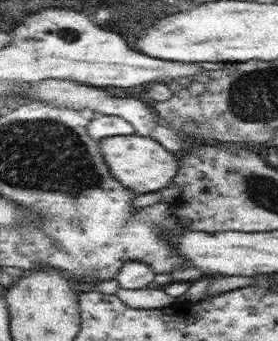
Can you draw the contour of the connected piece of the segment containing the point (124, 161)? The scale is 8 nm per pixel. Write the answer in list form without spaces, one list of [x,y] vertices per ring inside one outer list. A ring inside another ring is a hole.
[[[151,135],[111,136],[101,139],[101,154],[109,165],[113,177],[117,178],[125,188],[133,190],[137,194],[159,191],[171,186],[173,178],[179,169],[179,159],[176,154],[162,147]]]

